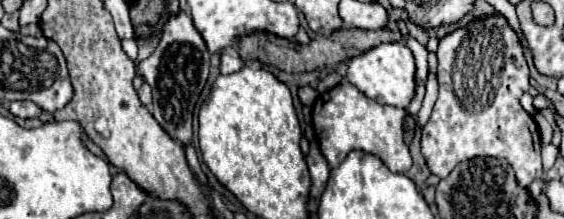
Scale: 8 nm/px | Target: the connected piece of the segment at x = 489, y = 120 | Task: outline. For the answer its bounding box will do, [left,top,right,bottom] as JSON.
[421,17,543,187]

